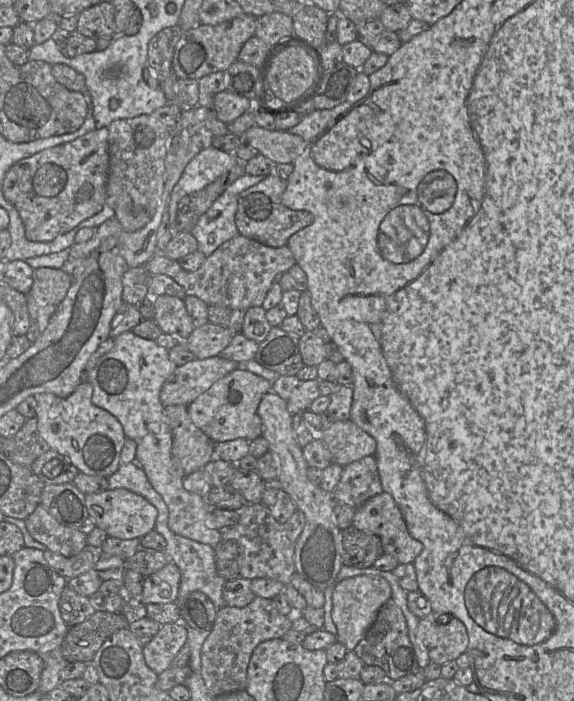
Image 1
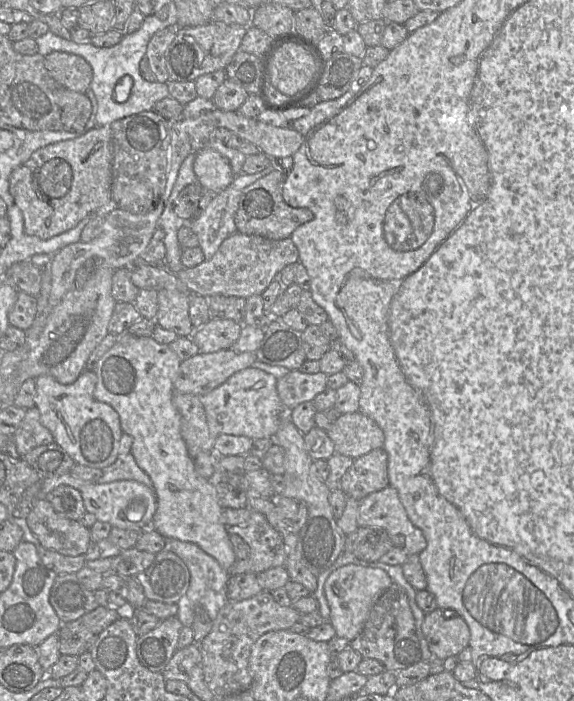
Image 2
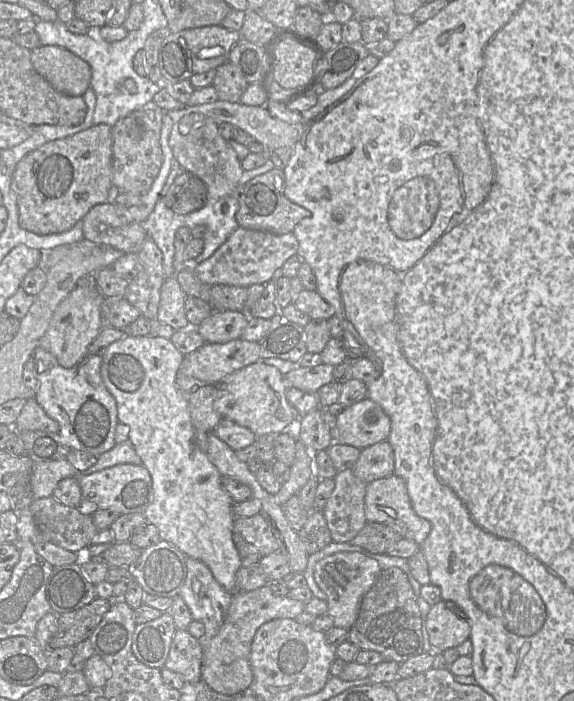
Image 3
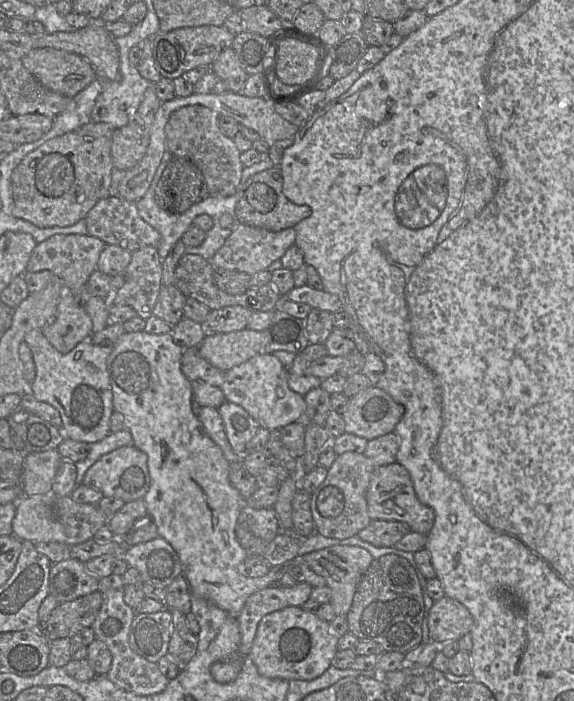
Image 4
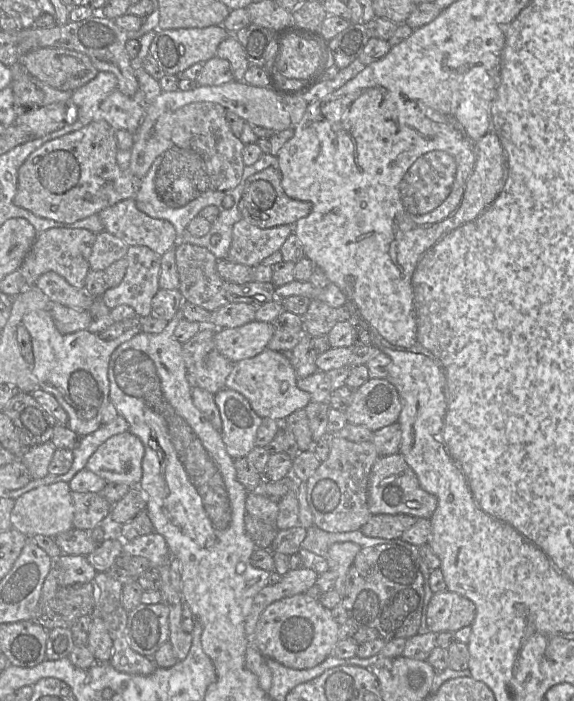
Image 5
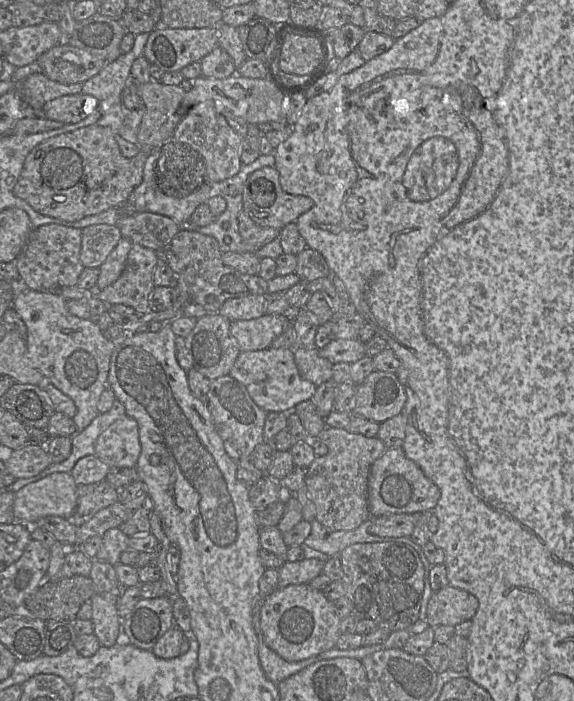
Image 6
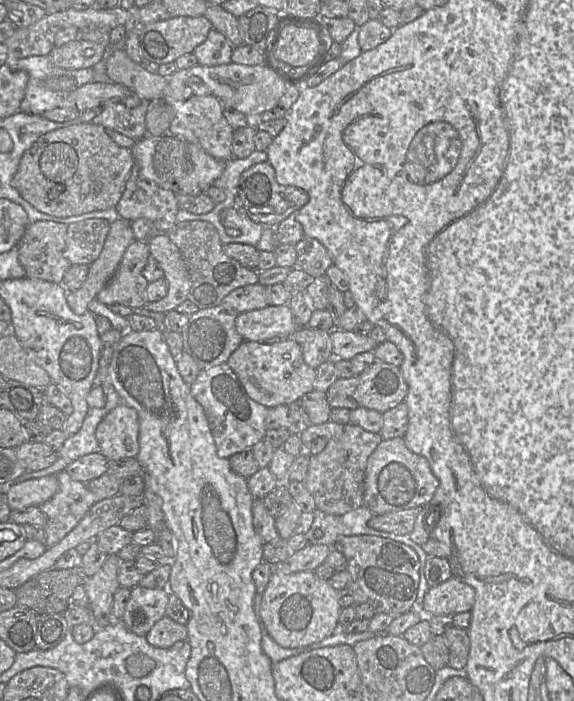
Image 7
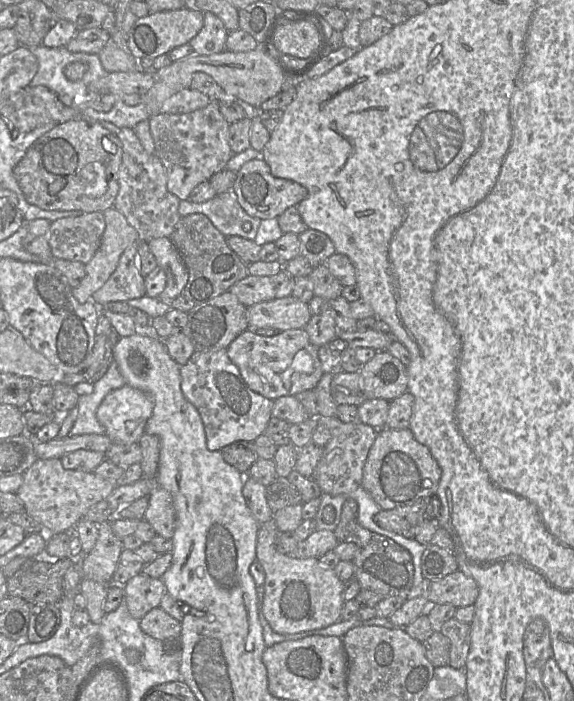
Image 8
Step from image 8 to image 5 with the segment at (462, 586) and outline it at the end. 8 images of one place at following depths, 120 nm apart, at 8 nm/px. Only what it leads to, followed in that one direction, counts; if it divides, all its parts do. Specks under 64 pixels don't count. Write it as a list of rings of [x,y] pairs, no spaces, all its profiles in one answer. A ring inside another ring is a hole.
[[[449,590],[433,594],[427,611],[428,631],[456,632],[473,623],[476,607],[468,598]]]

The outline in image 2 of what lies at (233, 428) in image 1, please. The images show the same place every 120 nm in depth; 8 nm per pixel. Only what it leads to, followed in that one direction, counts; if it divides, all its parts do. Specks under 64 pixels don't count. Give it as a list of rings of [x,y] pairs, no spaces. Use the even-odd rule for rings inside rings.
[[[254,367],[234,373],[223,384],[200,397],[209,429],[215,435],[273,438],[288,411],[277,393],[277,378]]]

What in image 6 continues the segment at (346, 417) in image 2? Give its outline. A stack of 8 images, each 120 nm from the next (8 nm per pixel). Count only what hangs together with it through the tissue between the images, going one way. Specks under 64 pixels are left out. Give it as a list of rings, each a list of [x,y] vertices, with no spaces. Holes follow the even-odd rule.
[[[374,370],[356,388],[353,415],[379,424],[401,414],[406,392],[395,372]]]

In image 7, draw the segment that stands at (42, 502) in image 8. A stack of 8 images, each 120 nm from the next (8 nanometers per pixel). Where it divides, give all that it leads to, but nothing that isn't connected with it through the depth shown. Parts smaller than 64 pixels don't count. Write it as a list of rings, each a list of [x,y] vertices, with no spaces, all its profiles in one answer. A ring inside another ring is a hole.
[[[66,470],[55,476],[59,483],[58,491],[51,499],[39,505],[47,517],[44,526],[47,548],[59,543],[73,530],[96,502],[86,483],[72,479]]]

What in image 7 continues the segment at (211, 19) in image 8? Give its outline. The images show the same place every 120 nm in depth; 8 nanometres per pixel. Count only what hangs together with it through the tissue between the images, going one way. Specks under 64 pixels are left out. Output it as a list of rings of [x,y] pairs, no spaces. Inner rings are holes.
[[[212,28],[207,39],[195,48],[194,54],[201,65],[219,66],[232,62],[233,49],[228,39]]]

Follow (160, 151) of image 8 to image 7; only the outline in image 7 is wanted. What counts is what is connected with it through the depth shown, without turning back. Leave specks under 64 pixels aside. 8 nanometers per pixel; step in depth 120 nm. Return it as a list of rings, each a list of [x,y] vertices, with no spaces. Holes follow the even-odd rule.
[[[189,143],[188,147],[194,170],[180,182],[179,194],[196,196],[201,192],[206,192],[221,176],[227,162],[212,157],[197,144]]]

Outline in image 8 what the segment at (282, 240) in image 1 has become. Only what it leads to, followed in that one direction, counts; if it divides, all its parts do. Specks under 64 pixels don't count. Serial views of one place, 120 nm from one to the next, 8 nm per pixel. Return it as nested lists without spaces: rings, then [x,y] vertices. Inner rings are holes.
[[[261,156],[249,160],[240,168],[232,191],[243,210],[259,219],[278,218],[287,208],[298,205],[307,196],[307,189],[298,182],[273,176]]]

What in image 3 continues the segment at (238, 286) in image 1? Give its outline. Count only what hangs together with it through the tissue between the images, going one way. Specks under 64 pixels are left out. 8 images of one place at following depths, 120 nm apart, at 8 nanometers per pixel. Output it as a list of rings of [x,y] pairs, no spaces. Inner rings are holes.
[[[238,226],[209,258],[201,263],[190,264],[193,264],[196,277],[209,286],[229,285],[248,288],[253,284],[269,282],[274,272],[282,268],[294,255],[298,255],[298,241],[293,232],[276,235]]]

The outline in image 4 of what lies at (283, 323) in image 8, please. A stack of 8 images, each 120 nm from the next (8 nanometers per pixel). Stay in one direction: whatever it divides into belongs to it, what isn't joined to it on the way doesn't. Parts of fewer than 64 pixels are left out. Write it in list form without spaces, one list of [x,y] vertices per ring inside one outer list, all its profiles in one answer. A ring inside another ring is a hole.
[[[249,328],[229,333],[207,333],[198,352],[202,358],[223,372],[263,352],[267,330]]]

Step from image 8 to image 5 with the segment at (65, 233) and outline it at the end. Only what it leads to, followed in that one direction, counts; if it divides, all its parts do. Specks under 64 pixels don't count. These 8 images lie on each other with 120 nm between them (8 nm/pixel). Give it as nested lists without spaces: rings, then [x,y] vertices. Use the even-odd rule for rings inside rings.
[[[105,230],[97,233],[89,258],[90,269],[104,271],[115,261],[125,257],[128,248],[125,242]]]

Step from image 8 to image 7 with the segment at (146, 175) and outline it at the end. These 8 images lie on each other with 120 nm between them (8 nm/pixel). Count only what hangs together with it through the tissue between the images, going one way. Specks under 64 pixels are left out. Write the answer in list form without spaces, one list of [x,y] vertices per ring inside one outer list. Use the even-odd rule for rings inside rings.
[[[134,162],[125,191],[116,206],[120,217],[129,222],[147,219],[155,225],[157,232],[168,233],[177,223],[179,209],[175,193],[140,178]]]

